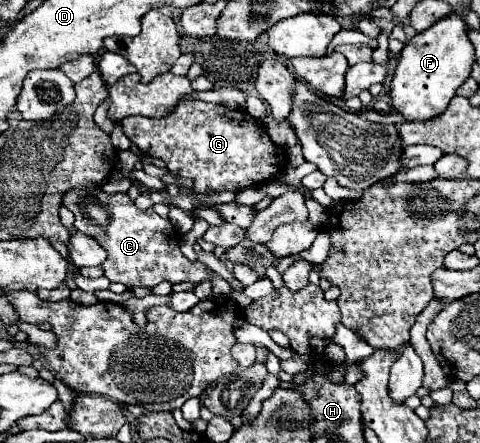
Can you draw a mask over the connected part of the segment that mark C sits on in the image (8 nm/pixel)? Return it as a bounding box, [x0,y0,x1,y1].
[62,189,208,289]

